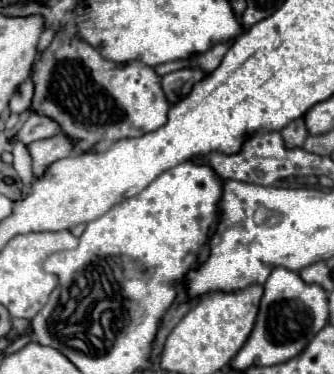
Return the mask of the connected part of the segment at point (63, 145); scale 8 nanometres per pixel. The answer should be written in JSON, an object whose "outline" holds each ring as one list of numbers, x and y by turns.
{"outline":[[63,132,47,140,35,140,35,144,27,144,27,152,33,158,33,176,39,176,39,172,47,172,47,164,61,160,63,156,69,156,73,148,75,142,69,136,63,136]]}

